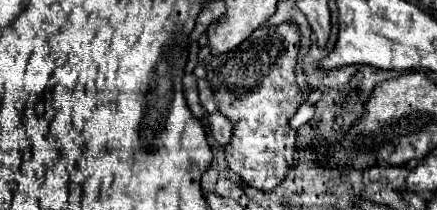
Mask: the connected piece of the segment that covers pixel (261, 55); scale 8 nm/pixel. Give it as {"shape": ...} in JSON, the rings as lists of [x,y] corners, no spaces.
{"shape":[[[265,22],[237,48],[233,48],[221,56],[215,56],[207,62],[207,80],[219,100],[219,112],[223,112],[233,122],[233,138],[225,148],[227,164],[235,174],[239,174],[239,178],[245,184],[249,184],[251,188],[263,190],[263,192],[269,192],[275,186],[279,186],[287,176],[287,166],[291,170],[293,162],[295,162],[297,130],[293,130],[289,126],[289,120],[299,110],[299,106],[307,102],[307,96],[309,96],[309,94],[301,92],[301,88],[295,80],[299,40],[301,40],[301,32],[299,32],[297,24],[283,22],[279,26],[271,26]]]}

